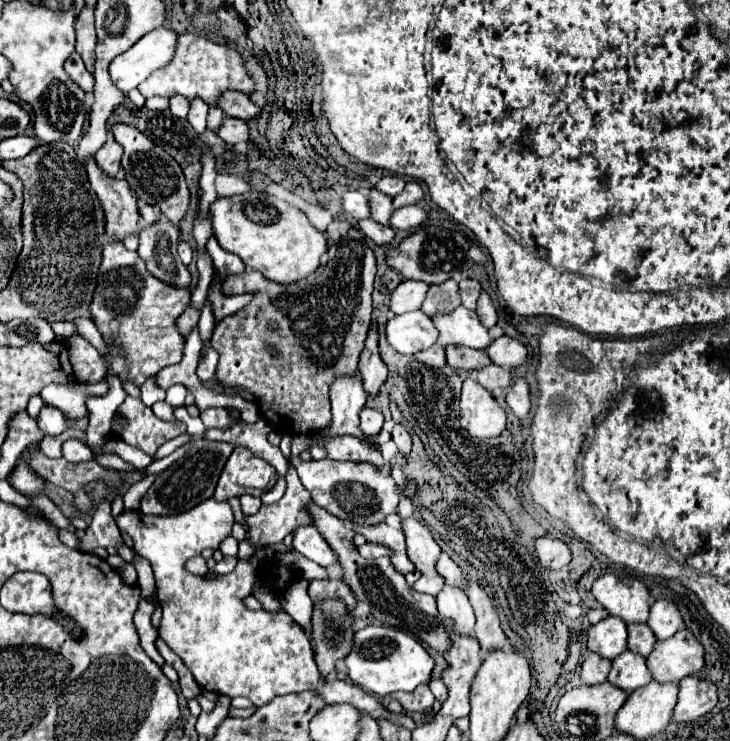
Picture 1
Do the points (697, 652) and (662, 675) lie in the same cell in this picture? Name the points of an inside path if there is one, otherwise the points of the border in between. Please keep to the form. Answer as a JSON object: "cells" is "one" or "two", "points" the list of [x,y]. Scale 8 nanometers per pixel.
{"cells":"one","points":[[662,670]]}

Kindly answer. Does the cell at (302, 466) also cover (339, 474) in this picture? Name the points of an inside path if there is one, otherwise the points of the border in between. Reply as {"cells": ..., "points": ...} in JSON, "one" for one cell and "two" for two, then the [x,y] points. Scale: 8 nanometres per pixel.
{"cells":"one","points":[[318,480]]}

